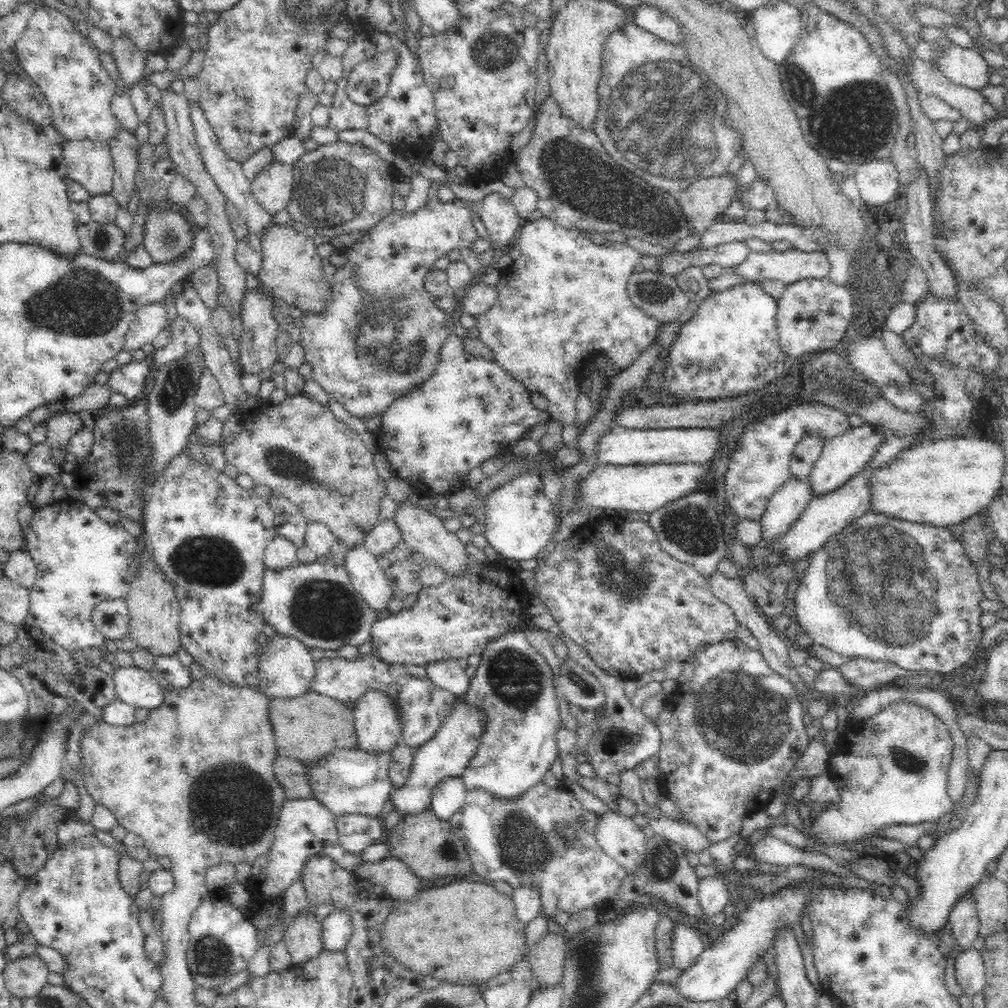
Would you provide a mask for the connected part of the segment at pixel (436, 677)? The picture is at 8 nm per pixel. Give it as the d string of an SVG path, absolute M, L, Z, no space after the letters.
M458 659L440 660L425 667L426 678L438 688L463 697L470 690L470 676L458 665Z

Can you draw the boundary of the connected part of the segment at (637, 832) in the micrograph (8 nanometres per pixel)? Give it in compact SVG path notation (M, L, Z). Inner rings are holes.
M609 810L597 814L595 839L604 852L624 867L627 873L635 873L646 854L643 830L628 818Z

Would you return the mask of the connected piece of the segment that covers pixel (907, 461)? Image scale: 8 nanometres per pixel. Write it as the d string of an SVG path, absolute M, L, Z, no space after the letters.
M940 437L921 440L897 452L893 461L876 468L868 476L869 513L884 513L908 523L949 527L965 518L987 510L990 500L1000 490L1005 456L1000 445L976 437Z

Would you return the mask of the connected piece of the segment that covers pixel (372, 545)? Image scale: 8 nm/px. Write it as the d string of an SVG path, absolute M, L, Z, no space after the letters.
M395 517L377 520L366 536L363 546L374 556L392 550L398 542L403 541L403 531Z

